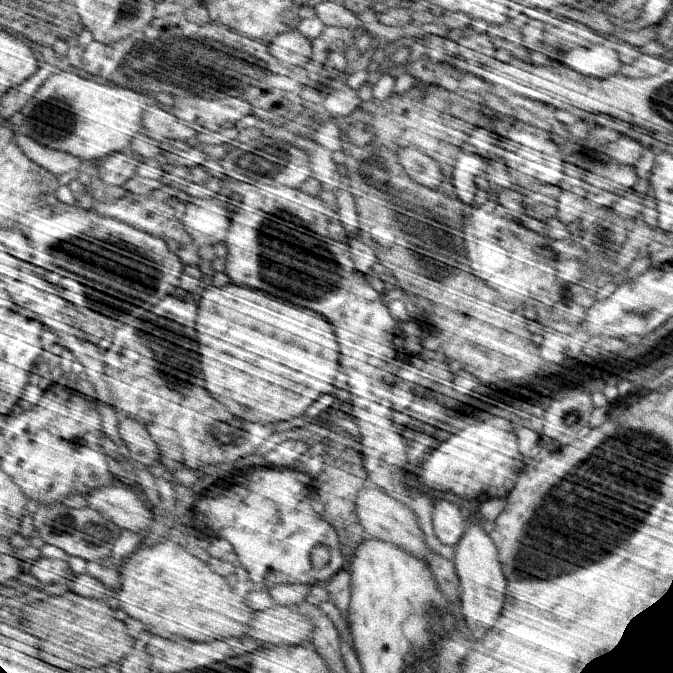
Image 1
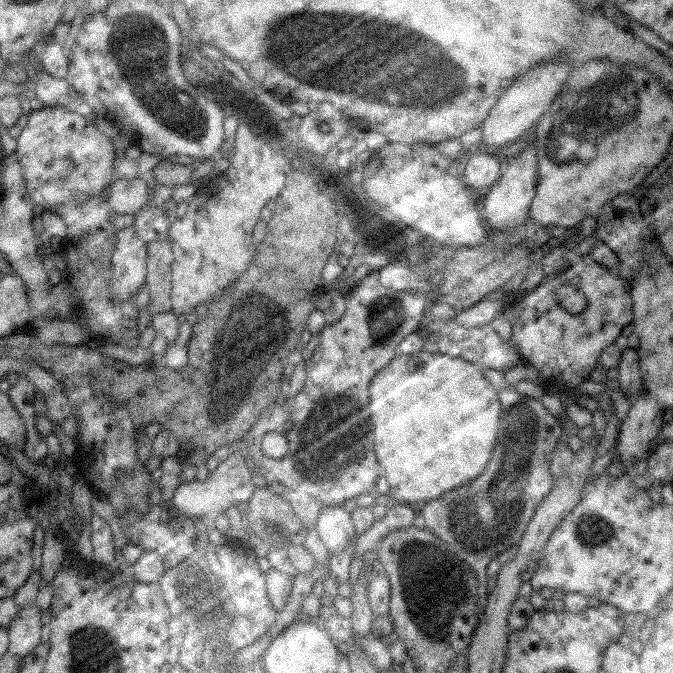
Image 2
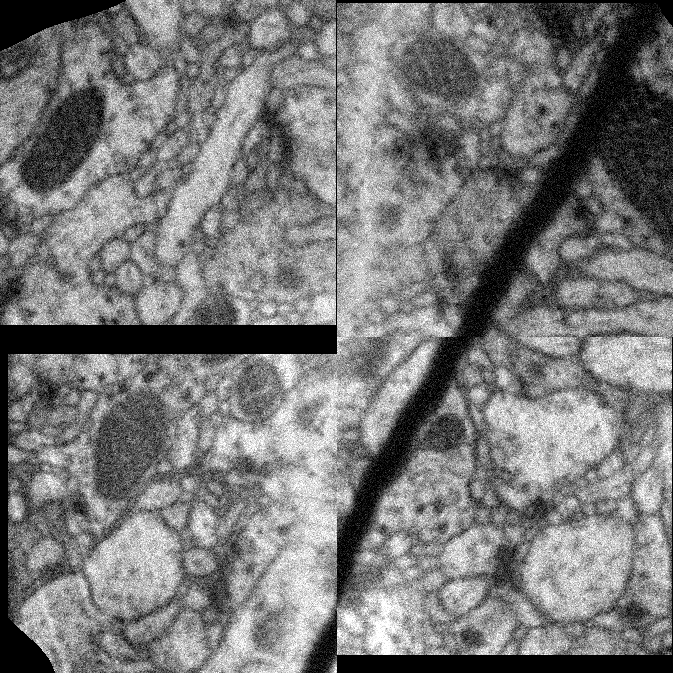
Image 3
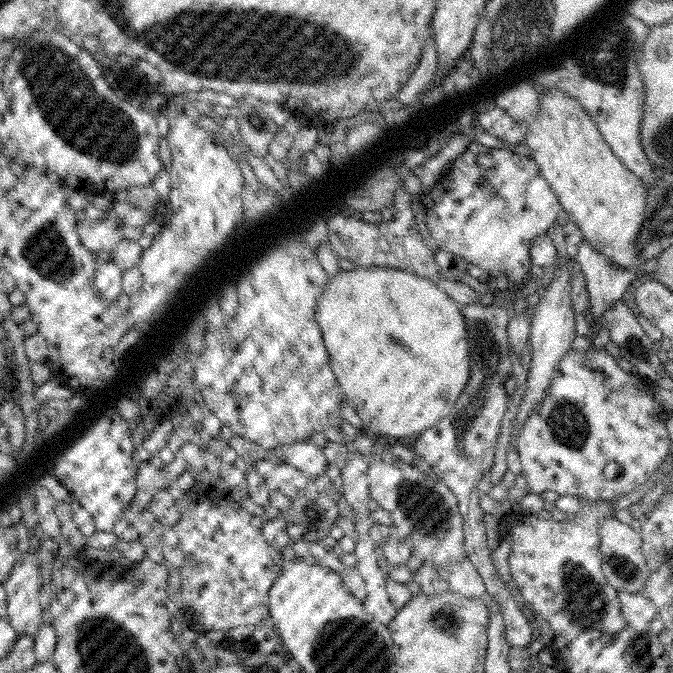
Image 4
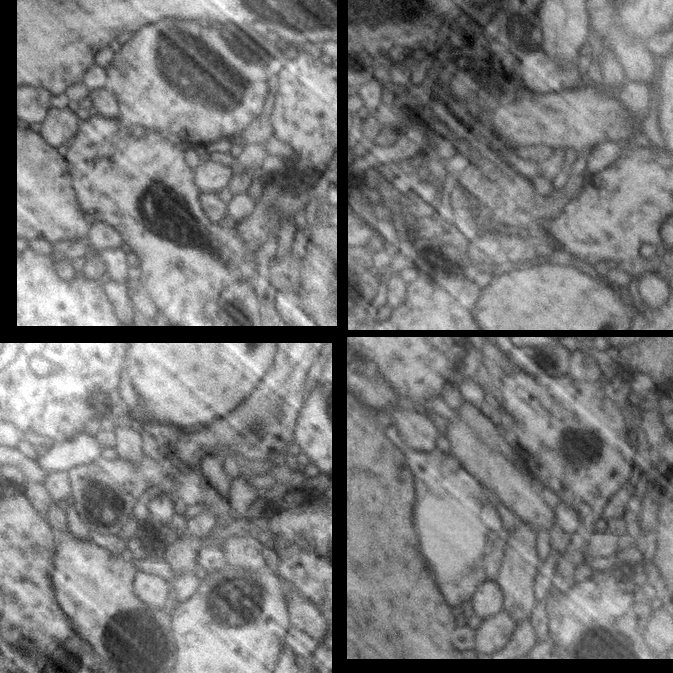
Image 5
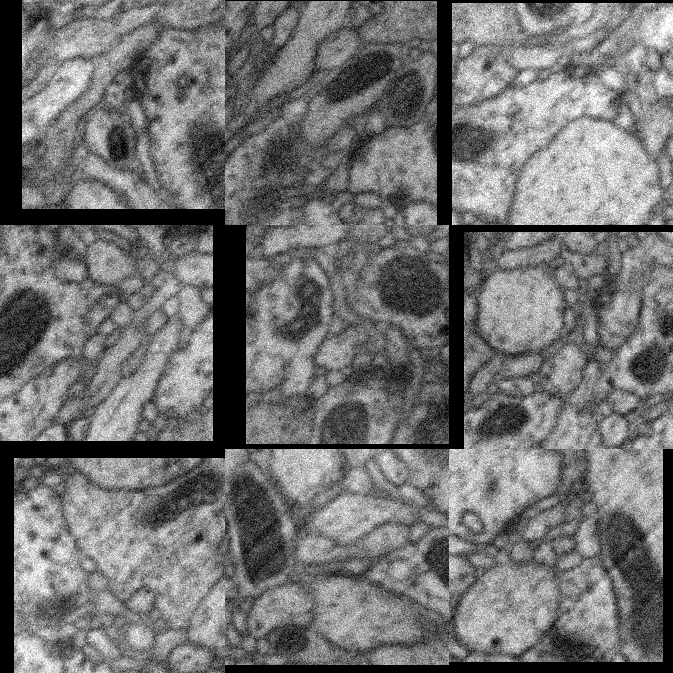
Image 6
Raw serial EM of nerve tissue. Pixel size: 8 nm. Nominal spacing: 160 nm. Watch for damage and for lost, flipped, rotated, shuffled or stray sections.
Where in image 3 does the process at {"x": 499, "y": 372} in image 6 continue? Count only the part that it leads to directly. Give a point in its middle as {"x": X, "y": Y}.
{"x": 140, "y": 633}

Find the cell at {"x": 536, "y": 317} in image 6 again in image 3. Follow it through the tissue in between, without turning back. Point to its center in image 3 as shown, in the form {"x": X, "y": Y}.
{"x": 134, "y": 571}

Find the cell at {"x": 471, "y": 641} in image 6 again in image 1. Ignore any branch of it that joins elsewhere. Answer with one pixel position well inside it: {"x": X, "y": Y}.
{"x": 166, "y": 587}

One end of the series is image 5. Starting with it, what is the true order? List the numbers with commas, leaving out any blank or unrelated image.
5, 4, 2, 1, 3, 6

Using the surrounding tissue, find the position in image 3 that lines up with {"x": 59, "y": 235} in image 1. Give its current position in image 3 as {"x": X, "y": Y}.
{"x": 261, "y": 625}

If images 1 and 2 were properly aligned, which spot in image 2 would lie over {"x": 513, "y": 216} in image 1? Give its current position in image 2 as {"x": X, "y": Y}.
{"x": 176, "y": 279}

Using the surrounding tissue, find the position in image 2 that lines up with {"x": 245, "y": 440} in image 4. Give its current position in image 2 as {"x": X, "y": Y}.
{"x": 274, "y": 485}

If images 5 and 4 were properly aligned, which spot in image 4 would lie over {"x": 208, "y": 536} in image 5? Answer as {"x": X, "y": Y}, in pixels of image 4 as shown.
{"x": 423, "y": 546}

